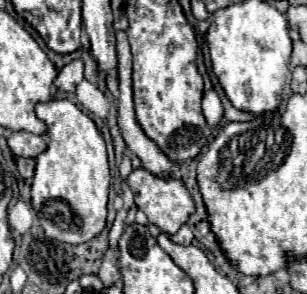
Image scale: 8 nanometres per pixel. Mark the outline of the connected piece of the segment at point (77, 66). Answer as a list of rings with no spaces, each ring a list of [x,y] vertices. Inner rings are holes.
[[[76,58],[70,64],[66,64],[62,70],[58,70],[58,76],[56,76],[54,84],[64,92],[74,92],[76,84],[84,78],[82,70],[84,70],[84,62],[80,58]]]

